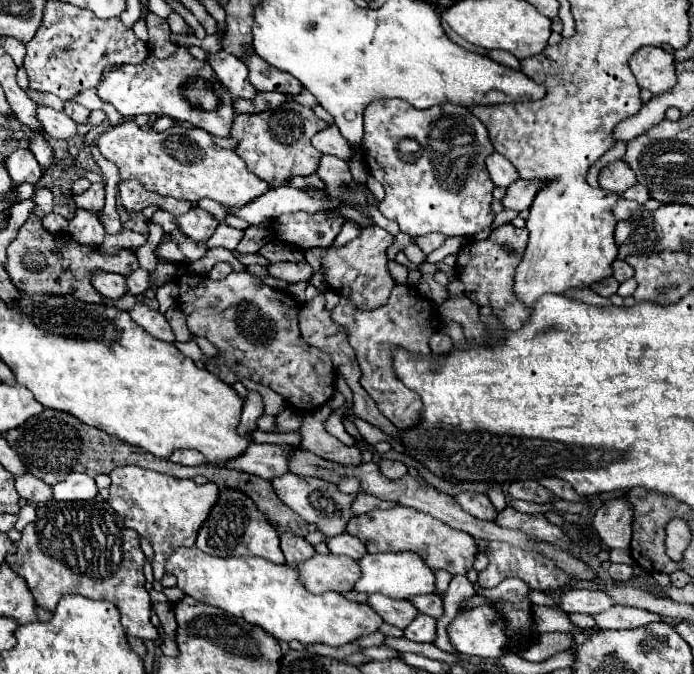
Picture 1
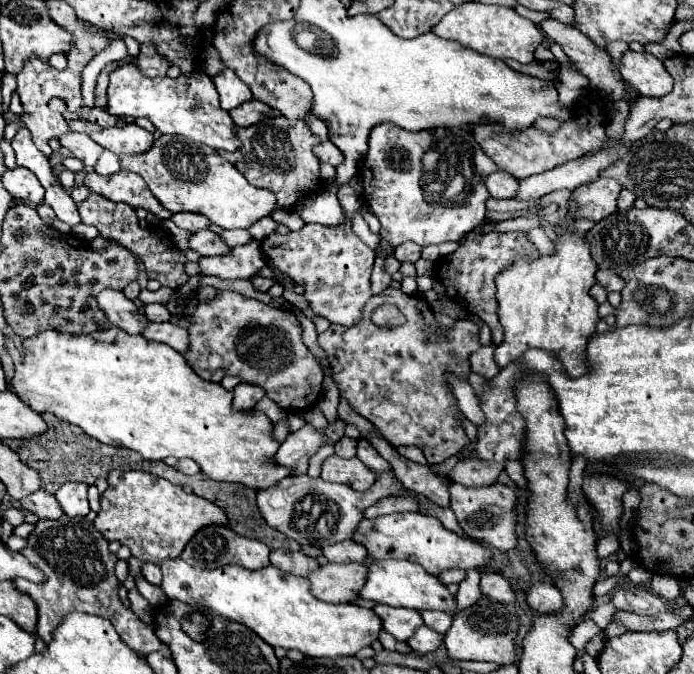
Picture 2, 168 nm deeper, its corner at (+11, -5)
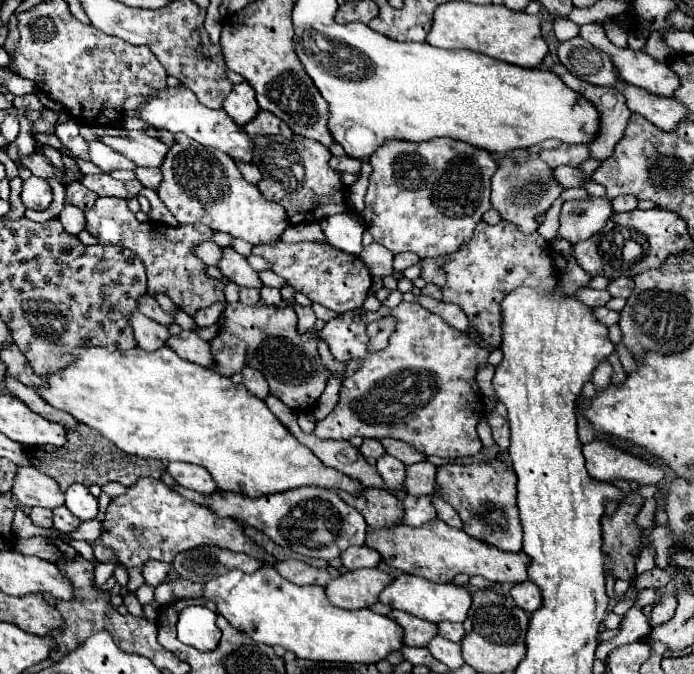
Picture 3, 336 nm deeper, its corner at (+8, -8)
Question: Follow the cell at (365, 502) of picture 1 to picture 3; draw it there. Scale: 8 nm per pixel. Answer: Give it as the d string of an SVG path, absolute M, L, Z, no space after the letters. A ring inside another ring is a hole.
M407 495L403 499L403 507L405 507L405 515L403 515L403 525L411 525L411 527L419 527L425 521L431 521L437 517L435 507L431 503L431 497L413 497Z

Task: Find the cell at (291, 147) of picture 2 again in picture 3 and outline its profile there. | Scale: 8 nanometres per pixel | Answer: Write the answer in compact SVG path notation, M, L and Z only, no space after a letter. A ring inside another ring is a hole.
M257 135L253 137L253 145L253 165L257 165L263 175L263 179L257 183L257 189L263 193L265 199L283 205L291 223L313 223L327 215L349 211L349 201L345 199L347 187L341 185L339 173L329 167L331 151L325 145L301 135L293 135L293 139L285 139L281 135Z

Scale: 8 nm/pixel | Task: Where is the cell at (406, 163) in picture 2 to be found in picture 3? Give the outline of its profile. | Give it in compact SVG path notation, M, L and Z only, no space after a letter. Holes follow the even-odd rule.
M449 137L419 143L389 139L369 163L373 171L361 217L373 239L393 253L413 251L421 259L455 253L491 209L489 185L497 163L481 147Z

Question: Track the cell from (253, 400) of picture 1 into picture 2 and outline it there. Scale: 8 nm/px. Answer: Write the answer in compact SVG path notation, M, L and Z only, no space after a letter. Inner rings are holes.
M238 384L234 388L234 406L240 410L250 410L264 398L264 388L252 384Z

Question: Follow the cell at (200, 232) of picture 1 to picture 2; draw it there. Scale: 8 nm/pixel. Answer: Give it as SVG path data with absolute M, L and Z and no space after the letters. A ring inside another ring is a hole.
M200 230L190 238L190 248L202 256L226 256L230 254L230 246L226 246L218 234L212 230Z

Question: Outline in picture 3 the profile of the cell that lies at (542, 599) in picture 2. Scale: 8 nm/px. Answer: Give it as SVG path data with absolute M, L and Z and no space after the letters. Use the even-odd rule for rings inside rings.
M523 581L519 585L515 585L511 589L511 597L515 599L515 603L527 611L527 613L533 613L537 611L541 605L543 605L543 595L541 595L541 589L533 583L533 581Z

